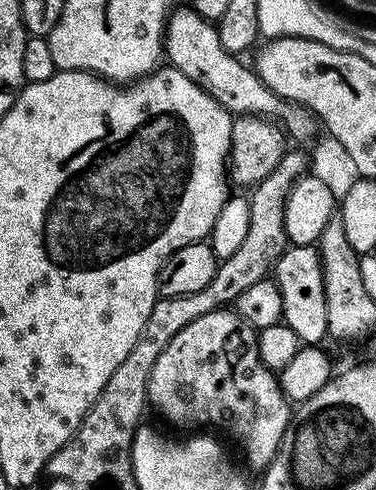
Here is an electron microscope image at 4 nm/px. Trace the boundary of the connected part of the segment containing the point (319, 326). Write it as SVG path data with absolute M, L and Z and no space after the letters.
M315 244L288 246L273 269L273 279L281 294L282 323L288 324L300 342L307 346L322 345L327 336L325 318L325 282L319 249Z

